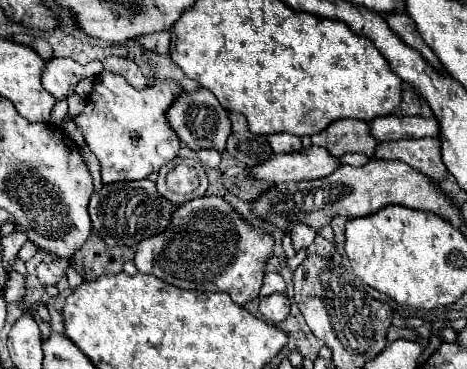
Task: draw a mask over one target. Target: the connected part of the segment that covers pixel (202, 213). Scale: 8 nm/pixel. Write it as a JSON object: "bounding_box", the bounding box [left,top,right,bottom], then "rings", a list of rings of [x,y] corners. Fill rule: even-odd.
{"bounding_box":[135,195,275,307],"rings":[[[205,195],[175,207],[171,225],[155,237],[143,239],[135,251],[135,265],[141,273],[155,275],[179,289],[223,291],[237,305],[245,307],[257,299],[265,265],[273,257],[275,239],[245,221],[223,197]]]}

